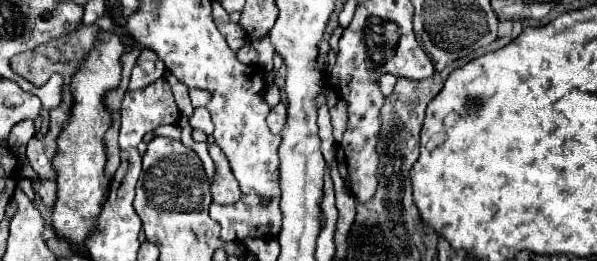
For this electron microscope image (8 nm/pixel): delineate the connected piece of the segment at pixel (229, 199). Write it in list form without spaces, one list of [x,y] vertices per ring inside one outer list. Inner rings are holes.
[[[209,145],[209,155],[215,163],[215,177],[211,181],[211,195],[213,195],[213,203],[233,203],[237,201],[237,197],[241,197],[237,179],[233,177],[229,163],[225,161],[223,153],[217,149],[217,145]]]

